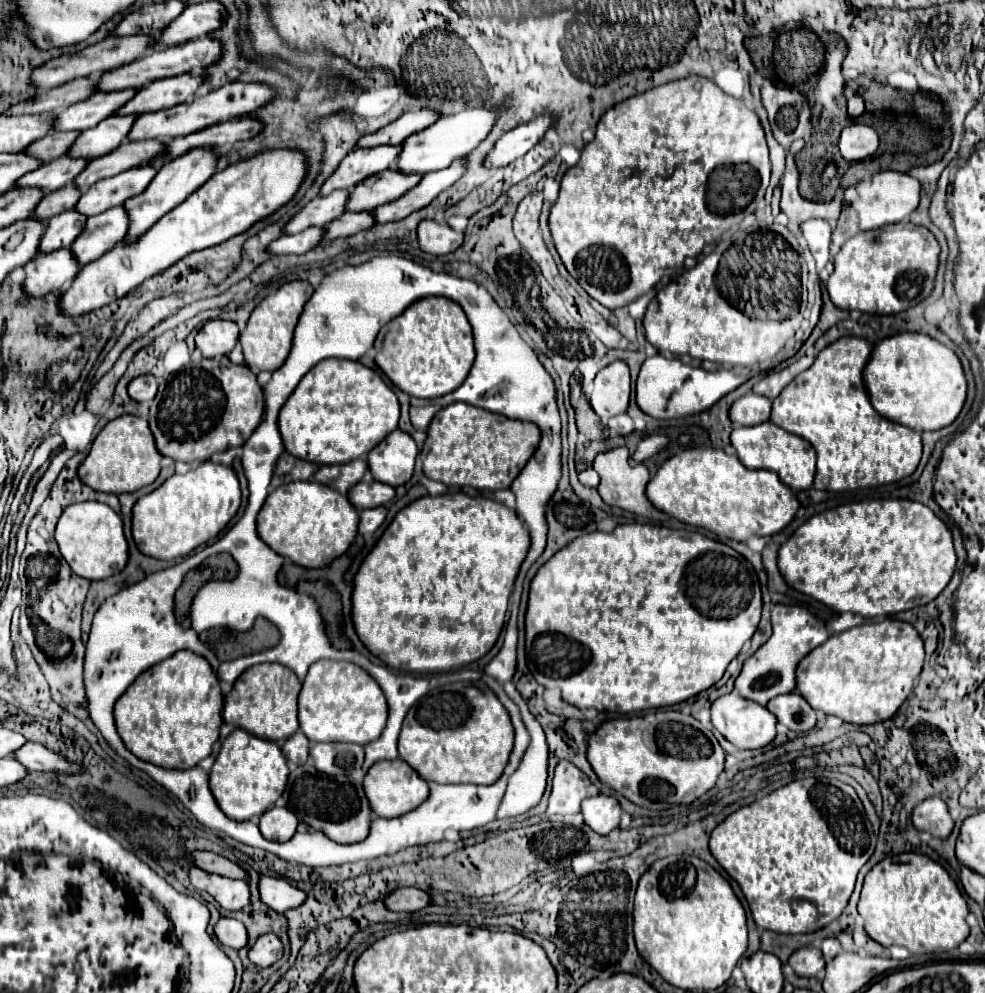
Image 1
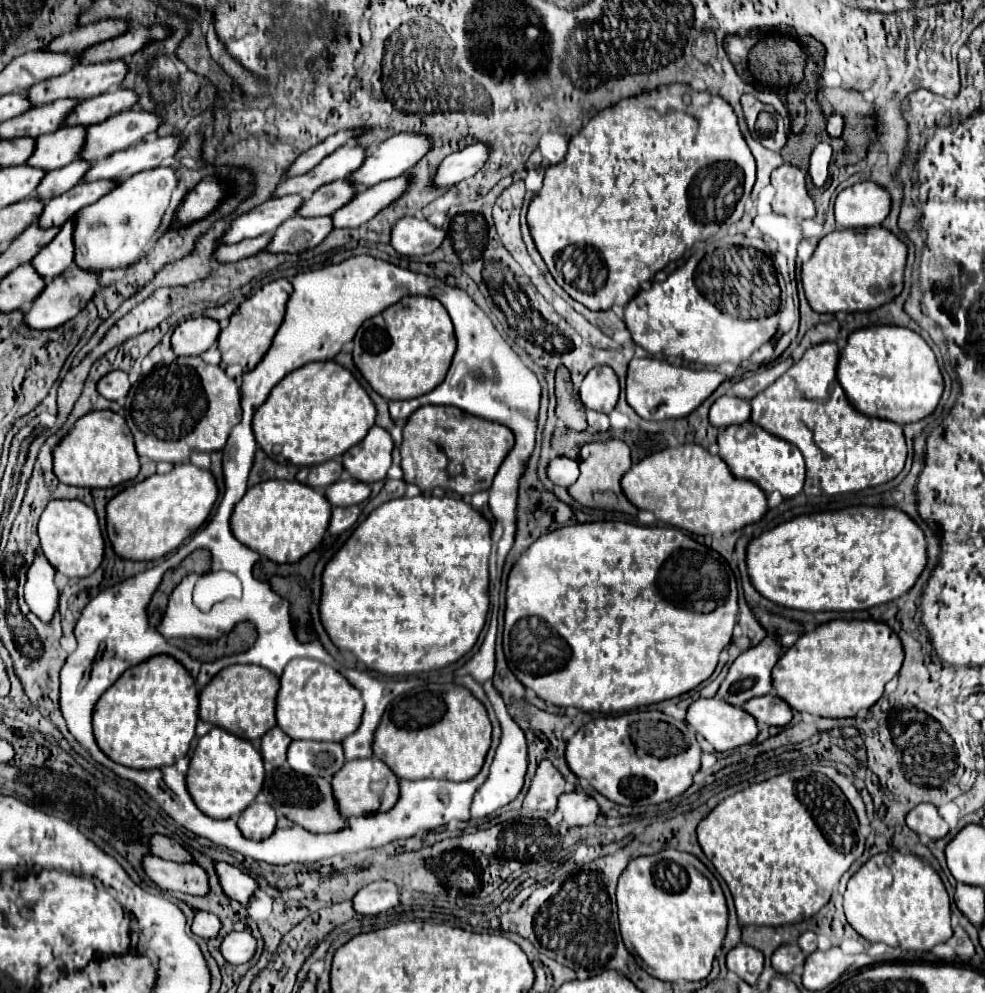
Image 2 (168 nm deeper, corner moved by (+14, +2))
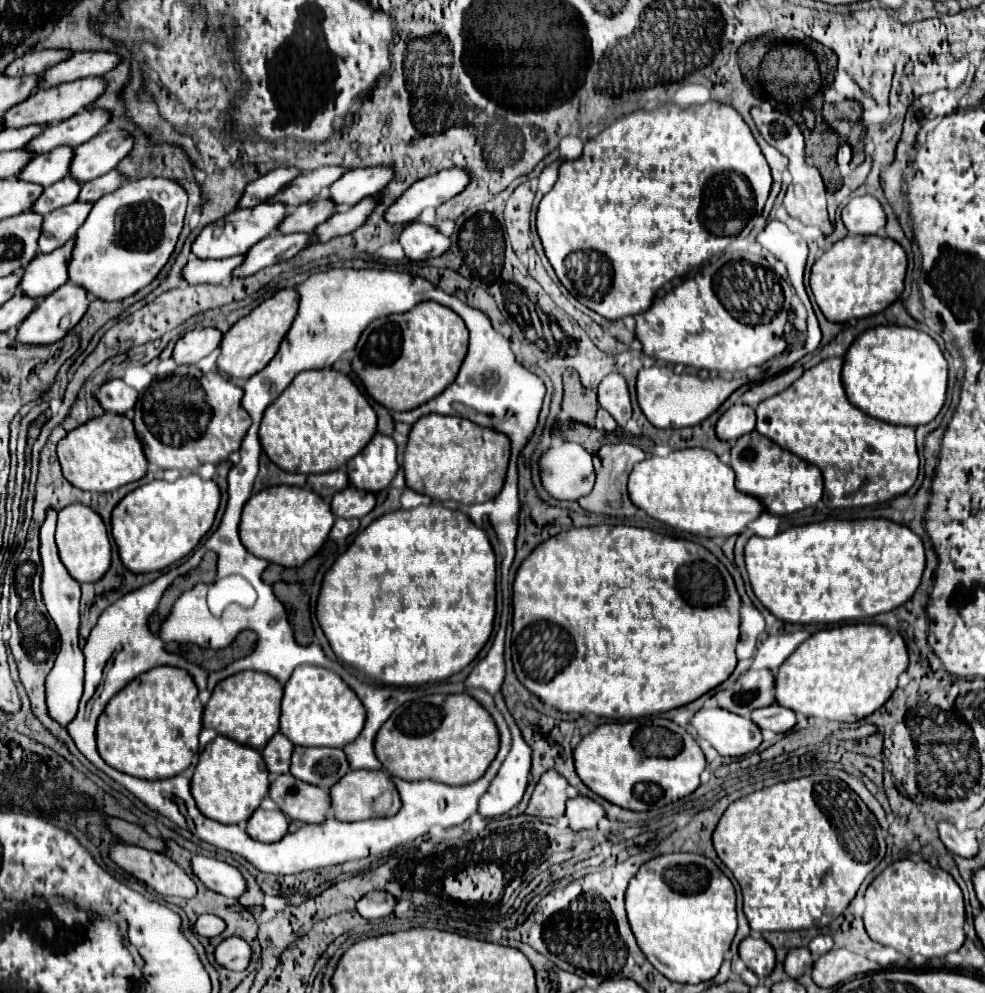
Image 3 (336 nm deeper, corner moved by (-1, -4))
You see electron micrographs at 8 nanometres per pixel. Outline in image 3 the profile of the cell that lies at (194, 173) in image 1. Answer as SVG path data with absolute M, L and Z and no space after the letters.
M168 178L128 180L120 186L120 190L114 190L112 194L106 194L104 198L96 200L92 204L86 222L76 232L72 262L68 264L68 280L82 286L90 296L106 302L122 300L126 296L136 294L140 288L148 286L156 278L156 274L162 270L162 266L168 262L170 254L174 252L184 222L186 202L188 196L184 188Z

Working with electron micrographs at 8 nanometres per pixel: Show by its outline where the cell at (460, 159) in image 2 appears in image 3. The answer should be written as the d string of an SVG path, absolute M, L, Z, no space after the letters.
M462 168L442 170L428 178L416 180L384 214L390 224L414 222L424 208L438 208L454 194L462 192L468 184L470 174Z

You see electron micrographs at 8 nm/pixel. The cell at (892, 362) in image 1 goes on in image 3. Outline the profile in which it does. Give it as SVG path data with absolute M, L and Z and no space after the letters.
M874 326L862 332L844 354L842 384L848 400L864 414L902 426L920 426L936 418L946 400L948 364L926 332L906 326Z

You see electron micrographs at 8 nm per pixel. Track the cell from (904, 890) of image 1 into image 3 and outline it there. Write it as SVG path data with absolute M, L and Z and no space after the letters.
M898 860L890 864L880 876L874 878L874 882L866 888L864 894L864 926L868 936L882 944L884 947L894 949L896 954L893 969L904 970L936 970L936 959L944 959L946 954L960 950L964 944L964 900L962 900L962 890L956 884L956 880L942 868L930 866L928 862L912 862L912 860Z

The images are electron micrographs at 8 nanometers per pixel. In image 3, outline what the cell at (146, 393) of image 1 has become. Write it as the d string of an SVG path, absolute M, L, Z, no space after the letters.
M108 380L100 390L96 392L96 400L106 412L124 414L128 412L138 398L138 392L130 386L126 386L122 380Z

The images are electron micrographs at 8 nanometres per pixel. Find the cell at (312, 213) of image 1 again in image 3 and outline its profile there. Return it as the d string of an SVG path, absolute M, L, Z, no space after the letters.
M262 202L260 206L254 206L254 208L234 210L228 216L224 216L220 220L208 224L206 228L202 228L202 232L192 242L192 254L200 260L230 258L230 256L236 256L236 254L244 254L244 250L254 246L260 238L274 232L284 216L286 216L286 206L280 204L280 202L270 202L270 204Z

